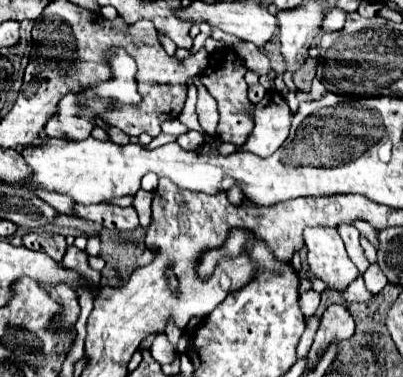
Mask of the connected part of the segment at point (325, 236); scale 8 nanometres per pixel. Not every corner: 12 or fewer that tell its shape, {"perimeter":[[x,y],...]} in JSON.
{"perimeter":[[307,227],[301,279],[341,291],[359,277],[333,227]]}

